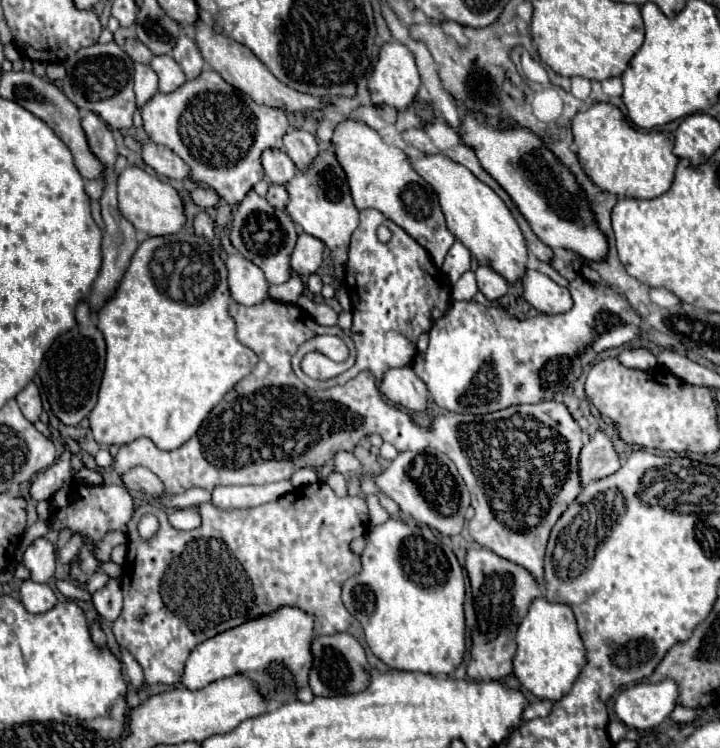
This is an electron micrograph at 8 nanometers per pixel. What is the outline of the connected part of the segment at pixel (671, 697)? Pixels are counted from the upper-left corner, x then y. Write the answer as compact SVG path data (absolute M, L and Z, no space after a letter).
M672 680L658 684L634 684L616 696L616 716L634 730L650 730L662 724L676 706L678 688Z

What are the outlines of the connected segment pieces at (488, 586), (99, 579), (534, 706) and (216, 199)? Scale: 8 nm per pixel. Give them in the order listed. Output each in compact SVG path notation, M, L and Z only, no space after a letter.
M470 548L466 552L464 566L470 576L478 616L478 630L472 636L472 660L468 664L468 676L472 680L500 680L512 672L516 628L526 616L530 600L542 596L542 588L534 576L526 572L526 568L490 552L488 548Z
M96 572L96 574L94 574L90 580L88 580L86 590L88 590L88 592L96 592L98 588L104 588L104 586L106 586L106 580L110 580L110 578L108 578L108 574Z
M538 700L538 702L532 702L532 704L524 710L522 718L524 718L524 722L526 722L526 720L532 720L532 718L548 716L550 710L552 710L552 706L554 706L554 702L550 702L550 700Z
M198 186L194 192L192 192L192 200L200 206L200 208L216 208L220 204L220 196L214 192L214 190L208 190L208 188L202 188Z

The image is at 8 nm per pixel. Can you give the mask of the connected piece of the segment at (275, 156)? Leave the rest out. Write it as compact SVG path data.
M266 150L262 154L262 166L266 170L266 178L272 184L282 184L286 186L294 178L294 162L286 156L286 152L280 150Z

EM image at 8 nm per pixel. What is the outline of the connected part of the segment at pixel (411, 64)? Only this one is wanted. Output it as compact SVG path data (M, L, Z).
M400 42L384 44L368 80L368 88L376 106L386 104L398 112L408 110L420 88L420 74L414 54Z

